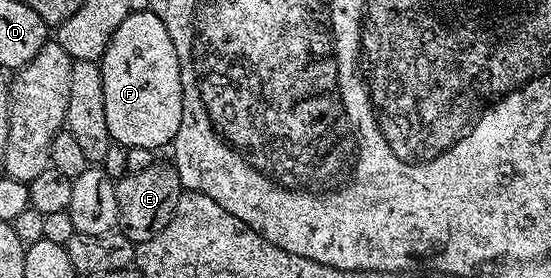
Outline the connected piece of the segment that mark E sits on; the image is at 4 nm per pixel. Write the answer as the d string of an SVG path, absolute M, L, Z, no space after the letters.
M156 161L146 169L124 175L115 185L119 214L118 230L135 245L143 243L149 237L157 237L157 233L161 233L161 229L169 225L177 209L177 201L183 196L184 190L177 169L170 162Z

